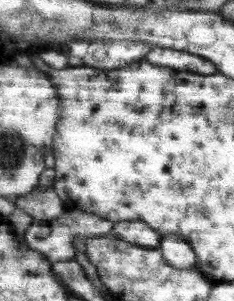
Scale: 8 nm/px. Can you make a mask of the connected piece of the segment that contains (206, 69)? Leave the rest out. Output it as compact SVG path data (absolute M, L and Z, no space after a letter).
M153 47L153 50L147 53L146 59L157 66L169 67L173 70L201 73L202 75L212 75L217 72L215 64L210 60L171 48Z

